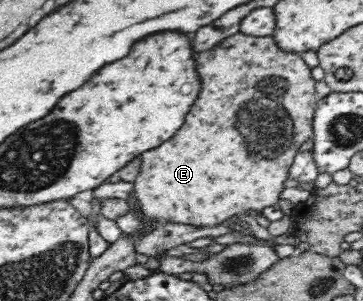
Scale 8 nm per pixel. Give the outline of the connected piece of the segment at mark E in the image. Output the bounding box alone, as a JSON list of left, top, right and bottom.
[132,33,317,227]

